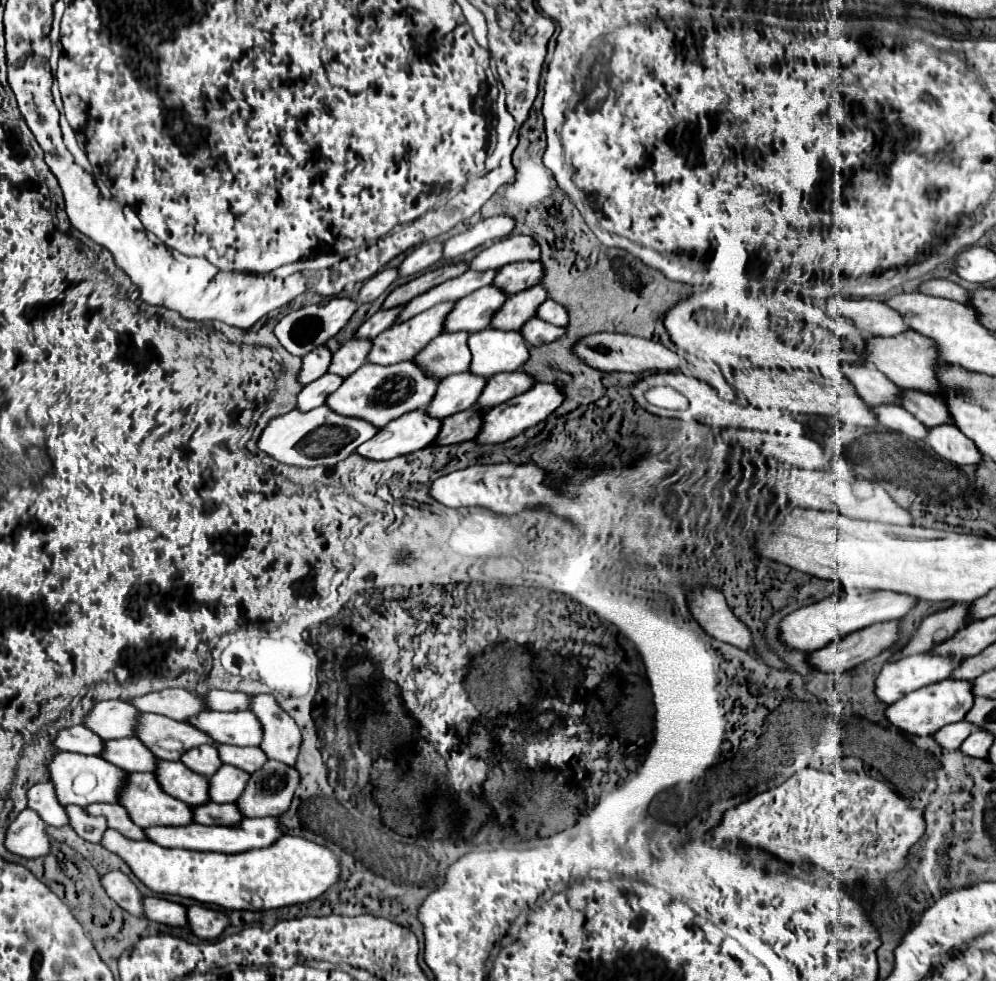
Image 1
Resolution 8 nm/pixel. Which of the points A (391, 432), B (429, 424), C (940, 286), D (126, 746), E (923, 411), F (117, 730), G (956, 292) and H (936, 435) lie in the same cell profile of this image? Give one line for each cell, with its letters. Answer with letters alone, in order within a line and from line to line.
A B
C G
D
E
F
H

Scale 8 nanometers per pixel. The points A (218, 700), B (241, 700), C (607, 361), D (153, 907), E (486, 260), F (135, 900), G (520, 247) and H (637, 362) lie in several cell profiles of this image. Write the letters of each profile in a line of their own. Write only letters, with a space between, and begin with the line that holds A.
A B
C H
D
E G
F

